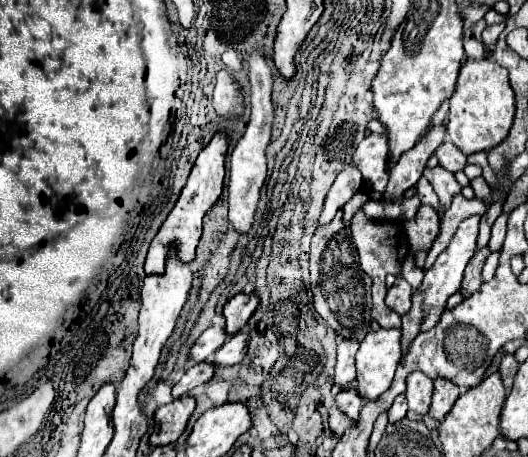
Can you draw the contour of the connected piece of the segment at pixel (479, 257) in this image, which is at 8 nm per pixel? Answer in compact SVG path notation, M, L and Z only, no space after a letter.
M481 248L481 250L477 250L477 254L469 260L469 264L467 264L467 268L465 268L465 278L463 278L463 284L461 284L461 292L465 294L465 298L471 296L471 294L483 284L483 280L481 280L481 268L483 268L485 258L487 258L489 254L491 254L489 248Z

